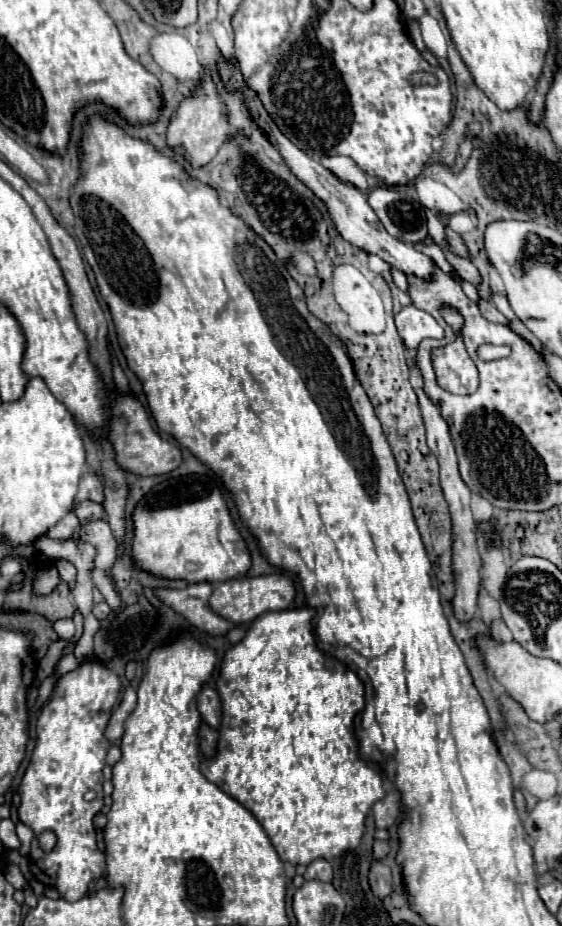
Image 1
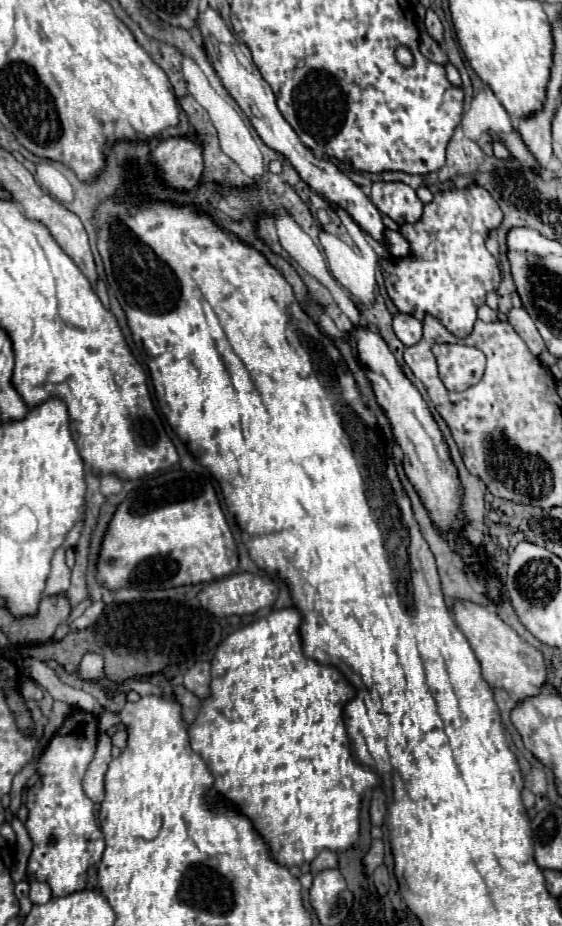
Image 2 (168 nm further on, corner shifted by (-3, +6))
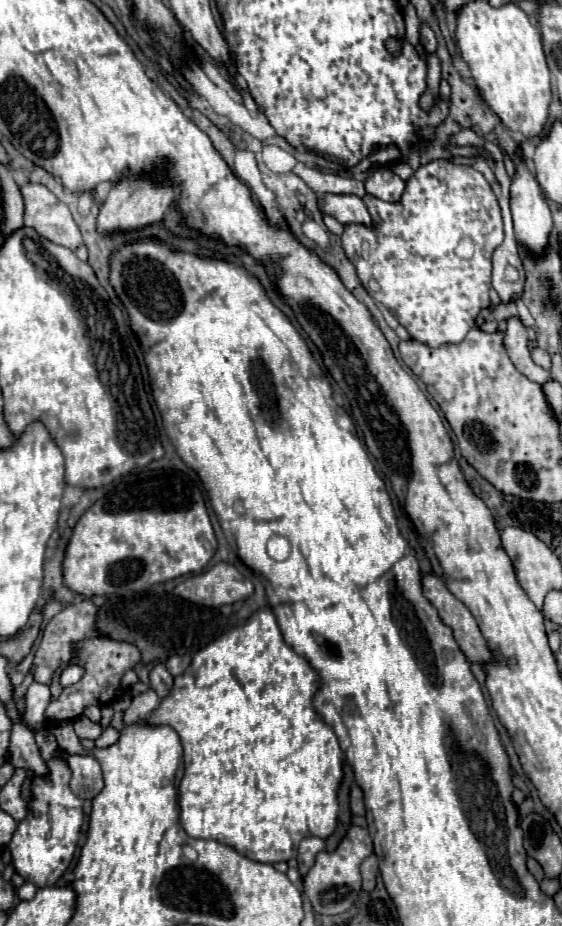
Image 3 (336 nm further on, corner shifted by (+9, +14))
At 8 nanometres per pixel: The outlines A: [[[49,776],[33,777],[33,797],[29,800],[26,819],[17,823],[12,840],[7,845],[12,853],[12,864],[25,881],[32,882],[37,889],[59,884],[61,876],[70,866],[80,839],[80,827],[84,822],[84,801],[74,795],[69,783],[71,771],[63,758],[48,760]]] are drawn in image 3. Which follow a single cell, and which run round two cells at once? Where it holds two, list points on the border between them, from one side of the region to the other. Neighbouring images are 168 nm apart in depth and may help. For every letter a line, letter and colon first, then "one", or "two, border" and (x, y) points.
A: one

